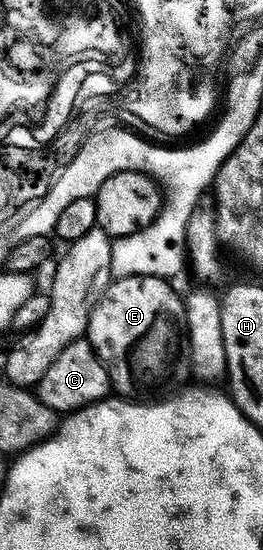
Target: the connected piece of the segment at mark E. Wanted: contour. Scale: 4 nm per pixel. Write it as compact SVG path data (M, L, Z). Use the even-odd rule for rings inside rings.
M143 275L139 277L120 278L109 285L95 303L94 310L91 312L90 327L88 332L88 340L92 348L97 351L98 357L102 360L106 367L106 376L110 379L113 392L122 399L169 399L179 392L178 389L186 380L190 381L191 374L191 358L190 358L190 335L187 332L186 323L186 301L184 297L173 289L171 282L165 277L156 277L153 275Z

